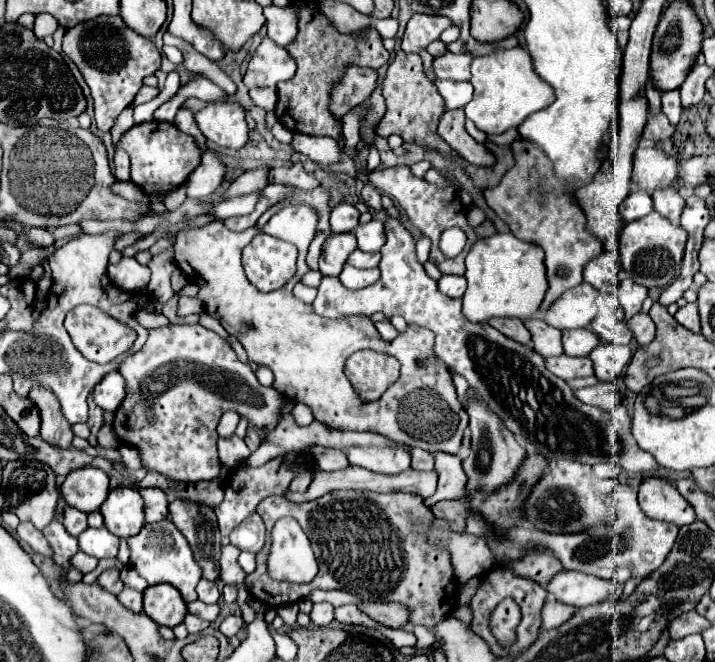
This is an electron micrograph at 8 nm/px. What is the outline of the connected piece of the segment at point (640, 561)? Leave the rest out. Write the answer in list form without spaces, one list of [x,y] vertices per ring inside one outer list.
[[[618,483],[616,491],[610,493],[606,497],[608,503],[614,505],[616,509],[616,521],[614,525],[606,525],[600,523],[600,527],[590,527],[588,531],[578,531],[572,535],[560,535],[560,533],[546,533],[546,531],[538,531],[538,529],[528,529],[528,527],[514,527],[512,531],[506,533],[506,541],[498,543],[492,535],[492,531],[488,529],[488,525],[478,517],[472,515],[468,519],[466,531],[472,535],[480,535],[488,541],[492,553],[496,555],[496,559],[520,559],[530,547],[546,547],[550,549],[560,563],[564,565],[564,569],[574,569],[580,573],[588,573],[594,577],[602,577],[614,583],[626,583],[628,579],[638,579],[642,581],[644,577],[648,577],[652,571],[656,571],[666,555],[670,553],[676,535],[678,535],[678,527],[666,521],[656,521],[650,519],[642,513],[638,501],[636,501],[636,491],[628,485],[628,483]]]

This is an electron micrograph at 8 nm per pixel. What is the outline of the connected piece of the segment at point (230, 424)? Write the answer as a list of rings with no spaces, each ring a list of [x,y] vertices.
[[[234,411],[224,413],[222,419],[220,419],[220,423],[218,423],[218,435],[224,435],[224,437],[232,435],[234,429],[236,429],[236,425],[238,425],[238,419],[240,419],[240,415],[236,415]]]

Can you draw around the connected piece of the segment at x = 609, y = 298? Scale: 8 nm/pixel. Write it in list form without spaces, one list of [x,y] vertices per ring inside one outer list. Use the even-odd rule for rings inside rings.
[[[582,283],[580,287],[574,287],[560,295],[562,299],[548,309],[544,315],[544,321],[556,329],[562,329],[562,335],[566,329],[590,329],[590,323],[602,313],[612,311],[614,317],[618,313],[618,321],[624,321],[623,309],[613,294],[605,294],[605,301],[598,301],[600,292],[588,283]]]

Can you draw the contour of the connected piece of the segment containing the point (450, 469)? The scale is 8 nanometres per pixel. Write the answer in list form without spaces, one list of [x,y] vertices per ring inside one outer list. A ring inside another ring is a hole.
[[[434,453],[436,461],[436,473],[438,473],[438,485],[436,492],[424,499],[426,507],[432,507],[434,503],[442,499],[460,499],[466,495],[466,475],[462,471],[460,459],[450,453]]]

